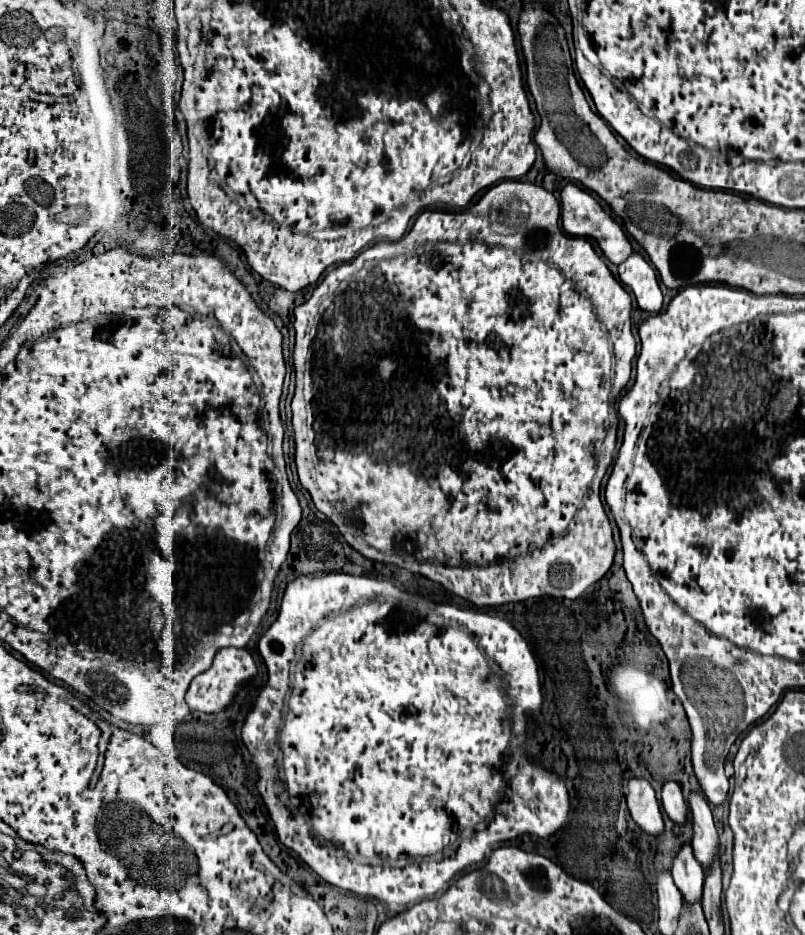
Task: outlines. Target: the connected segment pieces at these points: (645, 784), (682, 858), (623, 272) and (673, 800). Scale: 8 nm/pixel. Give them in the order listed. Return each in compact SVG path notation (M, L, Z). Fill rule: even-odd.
M643 777L629 779L627 785L627 805L633 821L649 835L659 835L663 831L663 819L659 801L649 781Z
M683 843L677 851L671 867L671 875L679 891L683 893L685 901L695 903L701 901L701 889L703 889L703 867L699 861L695 861L695 853L691 849L691 843Z
M631 253L631 257L619 265L619 279L633 291L637 305L643 311L657 313L661 309L663 295L657 287L657 275L641 253Z
M667 781L661 789L661 803L665 813L675 821L675 823L683 823L687 817L687 803L681 795L681 787L675 781Z

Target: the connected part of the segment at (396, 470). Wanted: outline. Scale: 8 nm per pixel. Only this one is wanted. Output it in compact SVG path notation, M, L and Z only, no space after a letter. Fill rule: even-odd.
M501 181L495 187L491 187L475 205L471 205L467 209L461 209L461 211L423 211L417 217L417 221L413 223L411 231L403 239L399 239L395 243L381 241L381 243L365 249L353 261L343 263L341 267L327 273L327 277L317 285L317 289L309 297L309 301L305 301L303 305L299 305L295 309L293 325L295 325L295 331L297 331L297 345L295 345L295 353L293 353L295 395L293 395L291 409L293 409L293 431L295 431L295 463L297 463L299 481L309 491L315 507L321 513L325 513L337 525L339 533L345 537L345 541L355 551L359 551L367 559L383 561L383 563L395 563L397 567L405 567L405 569L409 569L413 573L421 573L421 575L429 577L431 581L441 583L445 589L453 591L455 595L471 601L477 607L503 605L503 603L511 603L511 601L525 601L525 599L543 597L543 595L577 599L587 587L597 583L609 571L609 567L613 563L613 555L615 555L615 543L613 543L611 523L609 523L607 513L605 513L603 503L601 503L600 486L607 467L613 463L613 457L615 457L615 443L617 443L615 399L619 397L621 389L629 381L631 359L635 357L635 351L637 351L636 341L631 331L631 297L623 289L623 285L611 275L605 261L595 253L595 249L591 247L589 241L585 241L581 237L567 235L561 229L561 225L559 225L559 201L549 191L545 191L543 187L533 185L533 183ZM299 331L315 331L309 345L299 345ZM513 549L519 549L521 555L519 557L511 555Z

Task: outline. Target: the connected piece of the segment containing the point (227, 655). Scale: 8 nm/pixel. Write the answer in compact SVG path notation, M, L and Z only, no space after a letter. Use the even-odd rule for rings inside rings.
M223 647L217 651L215 659L213 659L213 665L203 671L201 675L197 675L189 689L187 689L187 695L185 695L185 701L191 709L195 711L203 711L203 713L217 713L221 709L225 709L233 697L238 693L241 683L251 679L255 673L257 673L257 667L255 667L255 661L253 657L247 653L247 649L237 649L237 647Z

